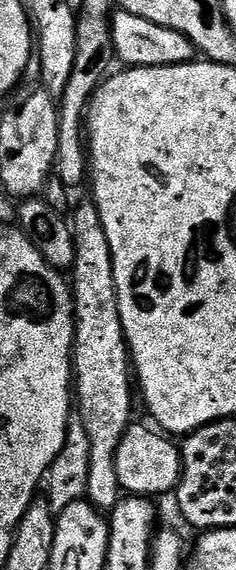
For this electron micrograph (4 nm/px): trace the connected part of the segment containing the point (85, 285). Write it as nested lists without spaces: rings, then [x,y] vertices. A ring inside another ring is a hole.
[[[84,203],[75,210],[74,217],[74,393],[78,398],[79,420],[90,439],[90,479],[87,496],[98,509],[111,511],[122,497],[118,472],[115,470],[116,452],[128,426],[134,421],[134,362],[120,314],[112,248],[106,239],[100,212],[96,210],[95,204]]]

